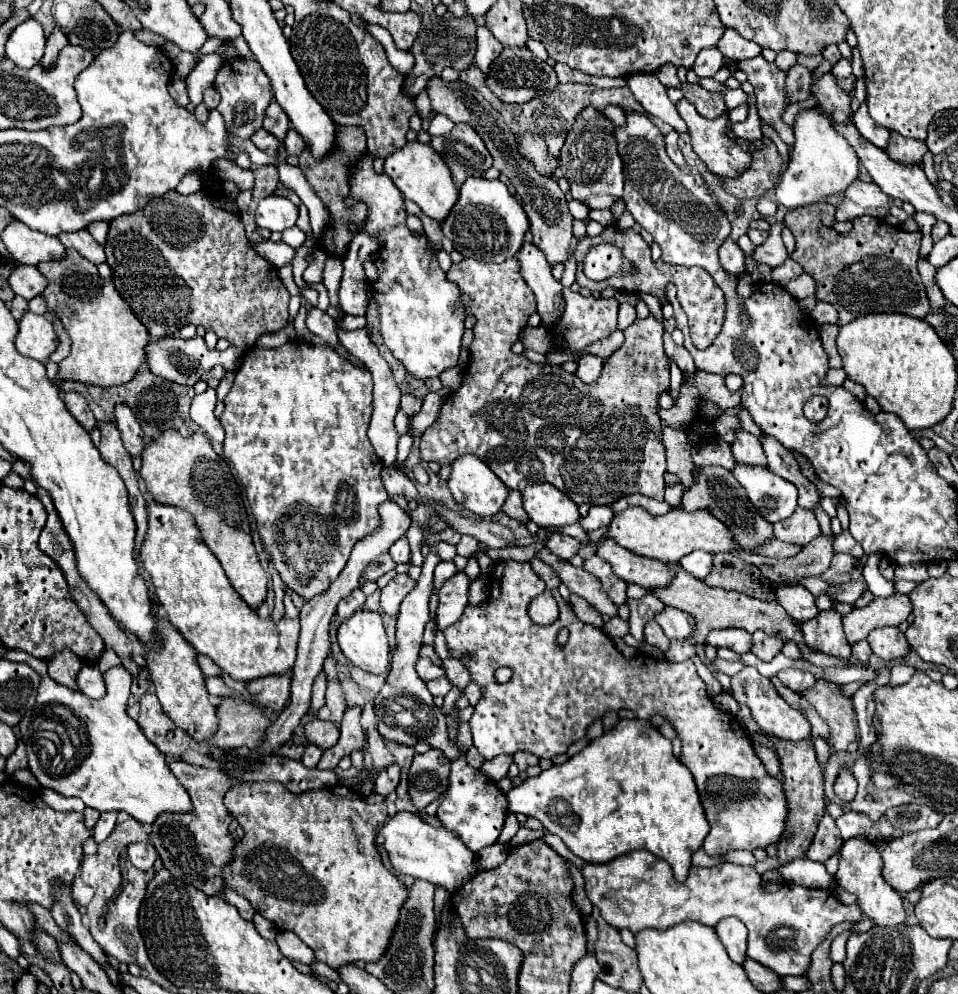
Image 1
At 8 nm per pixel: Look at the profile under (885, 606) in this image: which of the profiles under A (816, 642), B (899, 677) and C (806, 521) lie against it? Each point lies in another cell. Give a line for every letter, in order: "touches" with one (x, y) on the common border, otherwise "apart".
A: touches (844, 633)
B: apart
C: apart

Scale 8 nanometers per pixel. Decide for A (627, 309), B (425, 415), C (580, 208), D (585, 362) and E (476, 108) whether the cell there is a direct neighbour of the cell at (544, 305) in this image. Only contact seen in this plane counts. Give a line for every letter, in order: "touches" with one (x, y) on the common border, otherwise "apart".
A: apart
B: apart
C: apart
D: apart
E: touches (540, 251)

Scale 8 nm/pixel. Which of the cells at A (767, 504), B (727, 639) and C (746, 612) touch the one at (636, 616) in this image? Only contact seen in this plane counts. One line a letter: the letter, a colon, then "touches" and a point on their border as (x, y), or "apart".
A: apart
B: apart
C: touches (657, 597)

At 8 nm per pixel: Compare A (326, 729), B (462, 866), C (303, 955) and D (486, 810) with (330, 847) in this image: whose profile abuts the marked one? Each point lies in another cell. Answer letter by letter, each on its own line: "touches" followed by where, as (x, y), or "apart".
A: apart
B: touches (379, 826)
C: touches (302, 941)
D: apart

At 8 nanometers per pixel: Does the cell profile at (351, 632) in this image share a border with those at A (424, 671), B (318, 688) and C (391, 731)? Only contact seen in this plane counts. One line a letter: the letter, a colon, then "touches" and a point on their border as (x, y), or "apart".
A: apart
B: apart
C: touches (389, 664)

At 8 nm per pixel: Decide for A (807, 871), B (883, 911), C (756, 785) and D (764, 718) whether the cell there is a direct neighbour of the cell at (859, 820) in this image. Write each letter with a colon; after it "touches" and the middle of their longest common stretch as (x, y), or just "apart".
A: apart
B: touches (860, 835)
C: apart
D: apart

